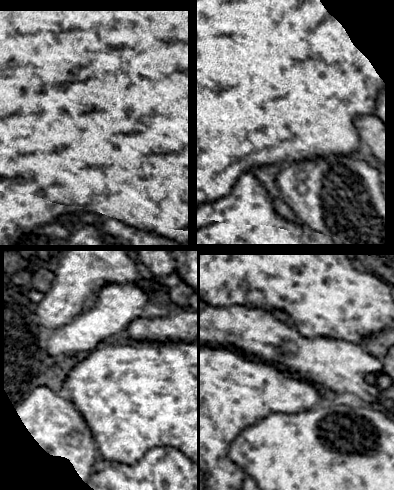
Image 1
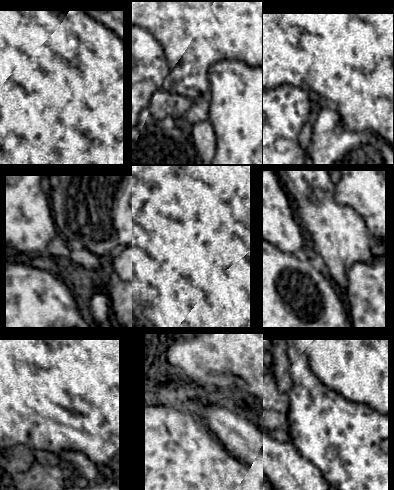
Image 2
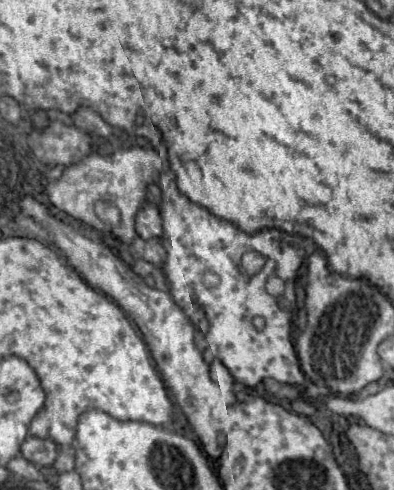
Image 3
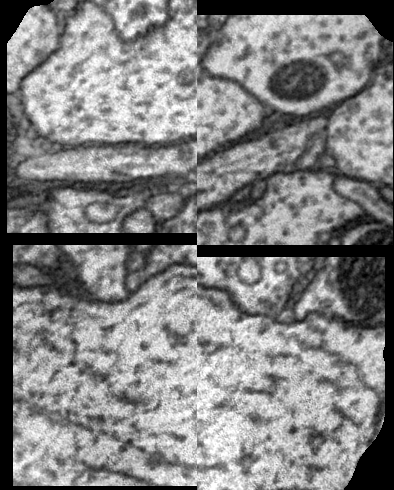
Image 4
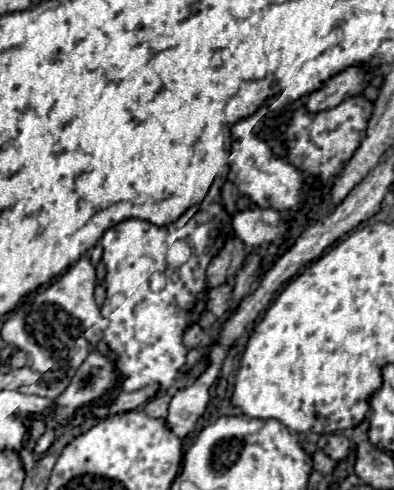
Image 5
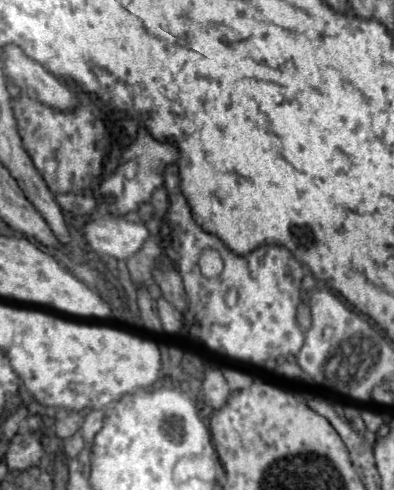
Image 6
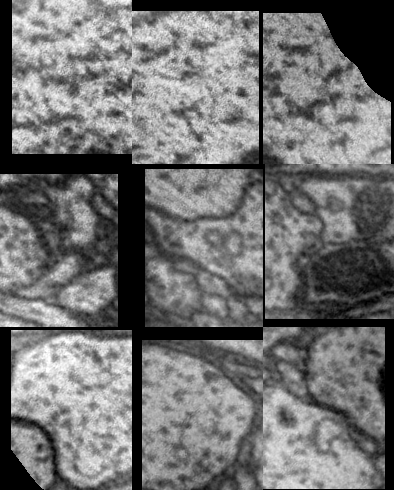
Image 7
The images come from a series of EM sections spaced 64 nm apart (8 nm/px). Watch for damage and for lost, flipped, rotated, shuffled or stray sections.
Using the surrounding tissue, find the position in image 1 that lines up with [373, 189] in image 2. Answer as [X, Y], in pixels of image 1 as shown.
[323, 304]

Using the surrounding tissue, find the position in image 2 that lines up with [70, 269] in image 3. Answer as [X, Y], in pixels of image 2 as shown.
[206, 434]

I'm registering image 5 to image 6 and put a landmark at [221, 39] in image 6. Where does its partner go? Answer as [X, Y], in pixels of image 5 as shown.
[170, 26]

